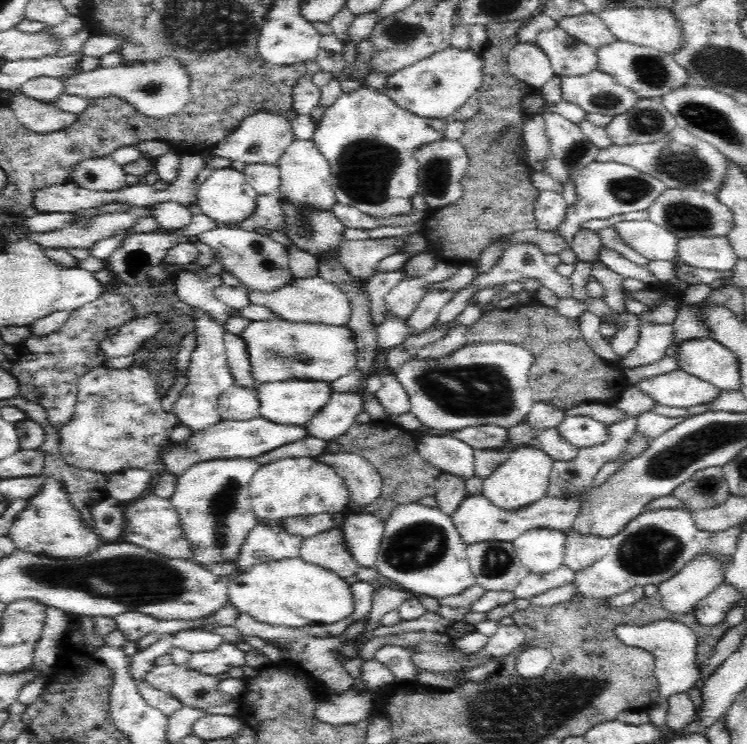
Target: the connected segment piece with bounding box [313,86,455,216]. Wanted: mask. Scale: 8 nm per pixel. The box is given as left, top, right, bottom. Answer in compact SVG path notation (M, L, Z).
M362 86L350 94L342 94L337 104L325 112L324 119L313 137L316 149L328 161L331 168L331 186L339 204L355 206L371 216L392 216L412 210L411 198L418 193L420 168L414 152L434 140L444 137L448 124L455 121L454 116L444 118L422 118L400 109L386 94L378 94Z

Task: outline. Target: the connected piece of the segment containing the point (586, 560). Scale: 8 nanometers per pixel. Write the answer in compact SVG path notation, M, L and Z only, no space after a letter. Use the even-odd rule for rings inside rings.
M570 530L567 532L565 565L574 571L580 571L593 566L600 559L609 554L611 542L608 538L575 536Z

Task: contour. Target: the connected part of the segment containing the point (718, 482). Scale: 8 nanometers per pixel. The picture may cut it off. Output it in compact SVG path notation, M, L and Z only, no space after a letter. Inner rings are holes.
M709 466L697 470L672 494L686 503L688 508L685 510L717 506L731 496L723 466Z

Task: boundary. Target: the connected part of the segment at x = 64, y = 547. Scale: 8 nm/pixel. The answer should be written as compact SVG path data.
M53 480L44 486L42 494L30 498L28 510L20 513L9 537L17 552L28 552L52 561L82 561L88 559L101 546L98 534L88 532L80 522L81 512L71 507L68 495Z

